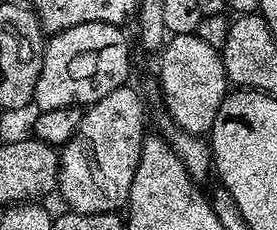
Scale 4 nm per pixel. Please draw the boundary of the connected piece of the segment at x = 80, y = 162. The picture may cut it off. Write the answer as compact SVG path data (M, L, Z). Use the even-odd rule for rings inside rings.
M130 85L120 86L83 113L75 136L58 155L57 190L76 214L108 214L122 209L130 194L145 135L145 114L140 96Z

